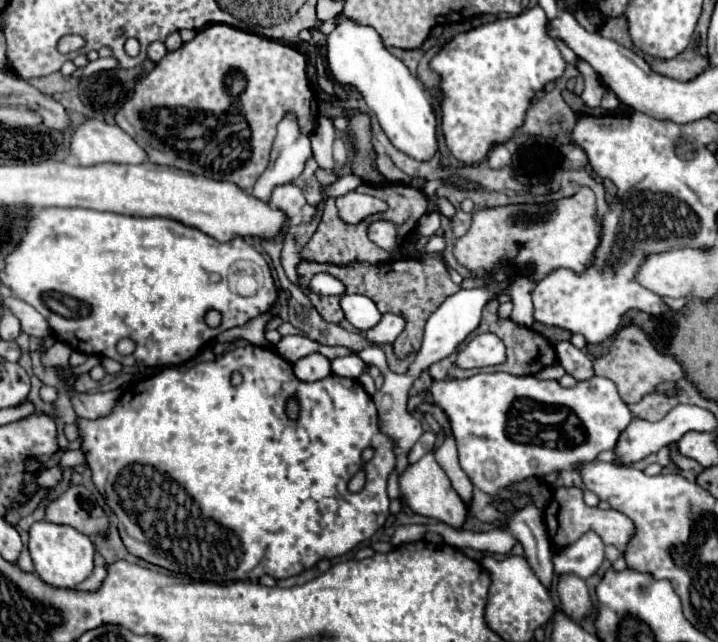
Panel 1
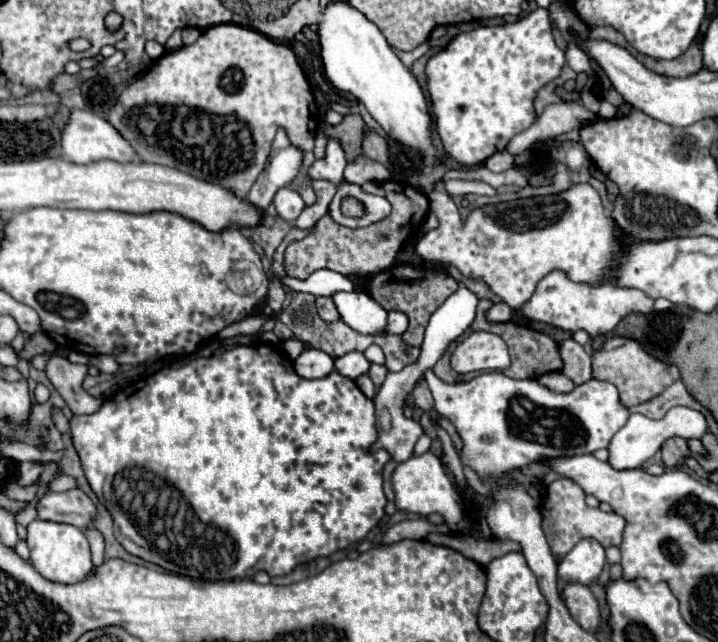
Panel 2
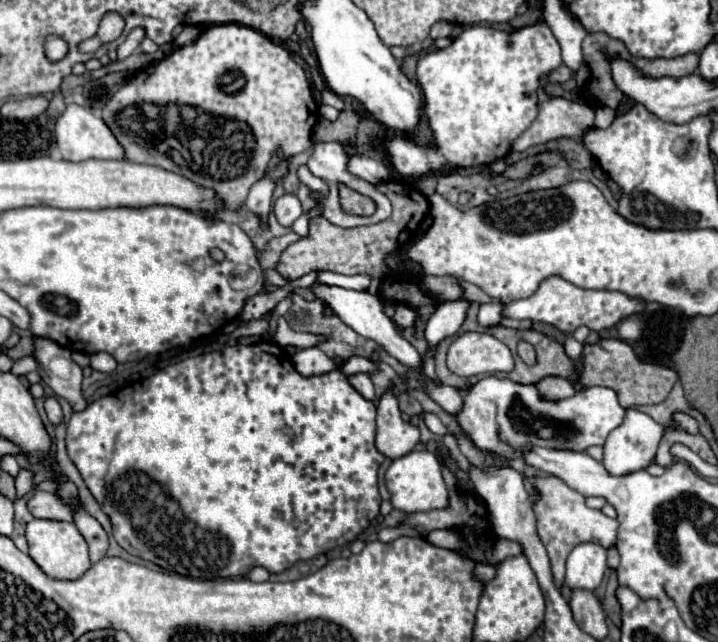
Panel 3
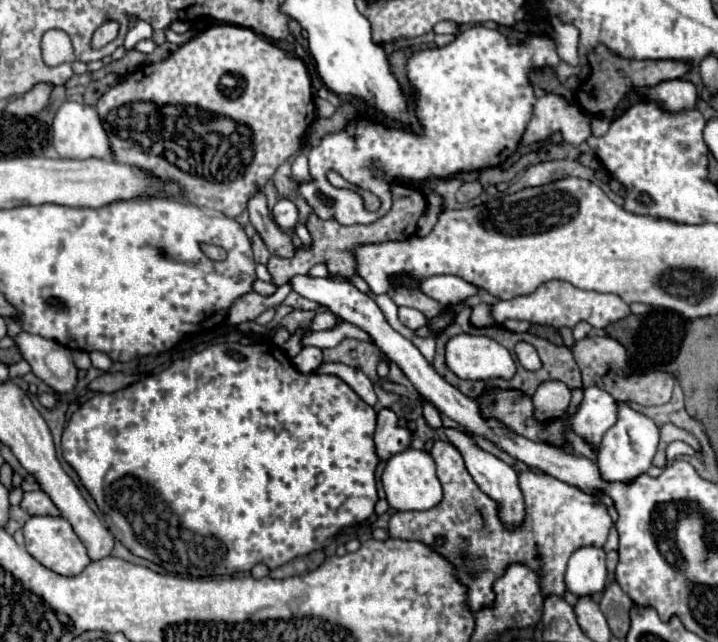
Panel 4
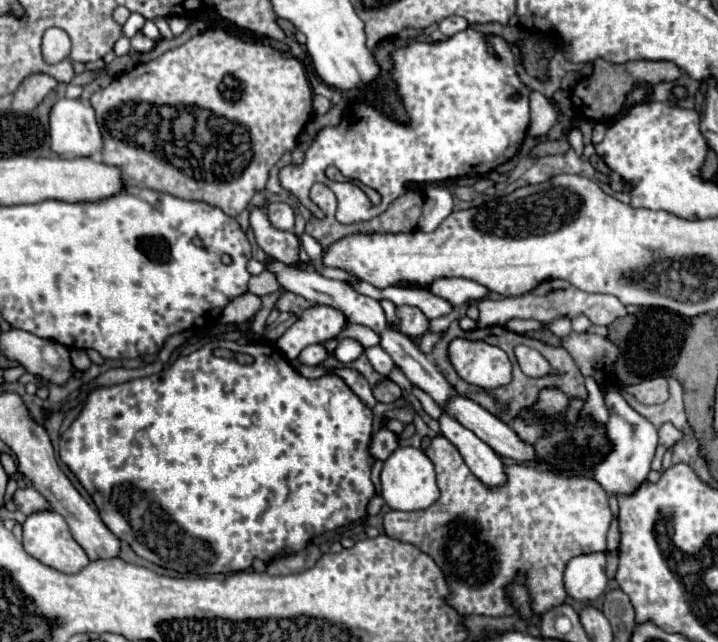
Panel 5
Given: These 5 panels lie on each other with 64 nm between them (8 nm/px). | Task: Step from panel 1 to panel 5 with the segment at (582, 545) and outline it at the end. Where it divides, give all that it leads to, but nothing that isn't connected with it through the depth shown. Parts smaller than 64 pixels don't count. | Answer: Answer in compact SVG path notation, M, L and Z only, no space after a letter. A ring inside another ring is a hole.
M590 552L574 556L564 572L566 592L578 602L592 602L606 592L606 556Z

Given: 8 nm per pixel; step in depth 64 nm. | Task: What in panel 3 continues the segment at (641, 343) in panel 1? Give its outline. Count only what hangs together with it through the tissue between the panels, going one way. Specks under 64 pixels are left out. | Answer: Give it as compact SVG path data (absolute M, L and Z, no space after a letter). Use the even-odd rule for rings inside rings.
M616 338L600 340L592 346L584 346L584 356L586 356L586 366L582 374L582 384L584 386L608 386L616 390L618 402L624 408L634 408L634 406L644 406L652 402L662 402L668 392L672 390L674 382L678 380L678 374L672 368L644 362L636 356L634 348Z

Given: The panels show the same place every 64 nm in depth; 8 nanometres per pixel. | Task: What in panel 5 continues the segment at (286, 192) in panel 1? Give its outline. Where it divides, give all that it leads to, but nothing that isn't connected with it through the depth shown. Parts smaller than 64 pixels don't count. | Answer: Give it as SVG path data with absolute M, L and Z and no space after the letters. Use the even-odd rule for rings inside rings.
M286 202L270 204L268 206L268 218L280 230L292 230L294 228L294 210Z

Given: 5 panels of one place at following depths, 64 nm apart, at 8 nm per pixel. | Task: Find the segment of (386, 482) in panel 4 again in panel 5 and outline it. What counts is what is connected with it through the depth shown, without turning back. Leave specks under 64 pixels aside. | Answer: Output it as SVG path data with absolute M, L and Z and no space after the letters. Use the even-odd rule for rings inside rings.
M408 446L396 448L384 462L380 482L382 482L382 498L392 510L424 510L440 498L434 464L422 450L416 448Z

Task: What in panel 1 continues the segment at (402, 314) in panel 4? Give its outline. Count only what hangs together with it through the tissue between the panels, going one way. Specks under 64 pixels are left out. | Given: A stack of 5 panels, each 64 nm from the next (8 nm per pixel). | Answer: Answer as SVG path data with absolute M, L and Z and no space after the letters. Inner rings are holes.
M384 314L382 320L366 332L366 340L372 344L390 344L404 329L404 318L396 314Z

